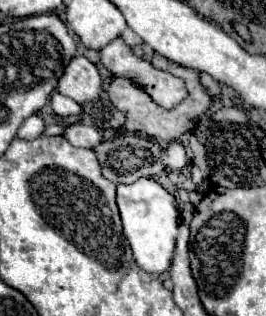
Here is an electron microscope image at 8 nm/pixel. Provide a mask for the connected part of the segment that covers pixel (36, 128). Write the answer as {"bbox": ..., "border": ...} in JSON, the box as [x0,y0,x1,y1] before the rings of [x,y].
{"bbox":[18,116,44,140],"border":[[[30,116],[18,130],[18,138],[34,140],[44,132],[44,120],[40,116]]]}

